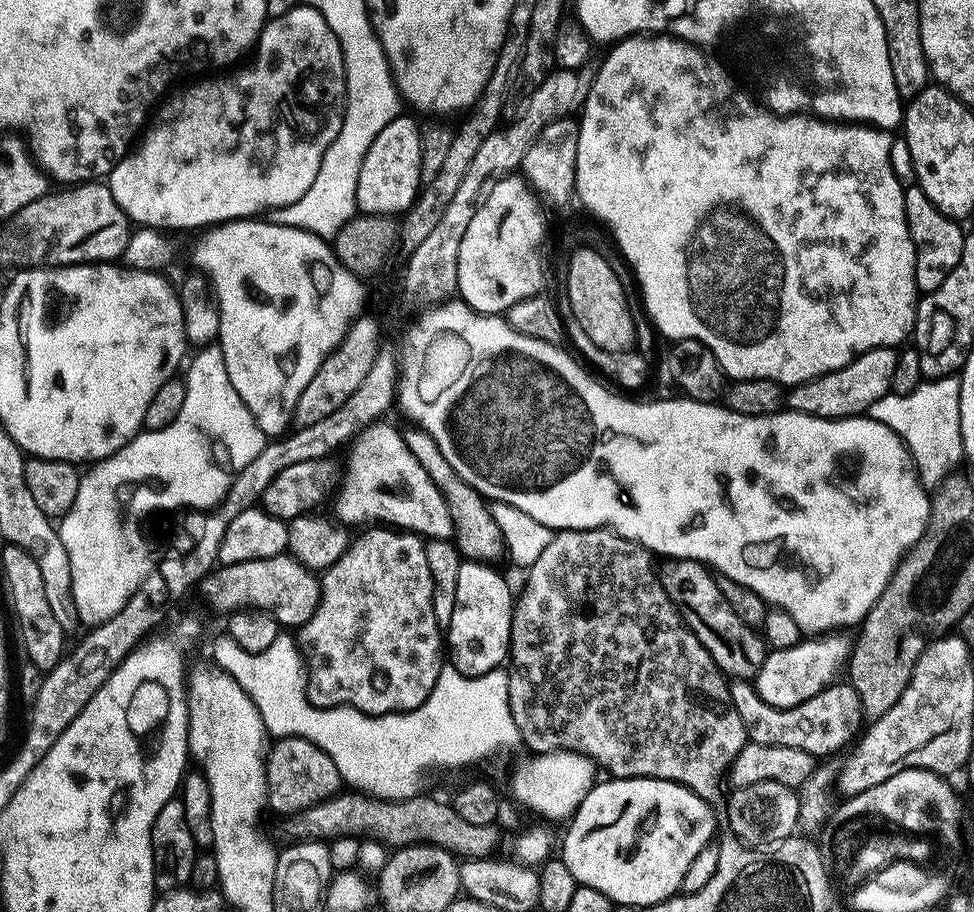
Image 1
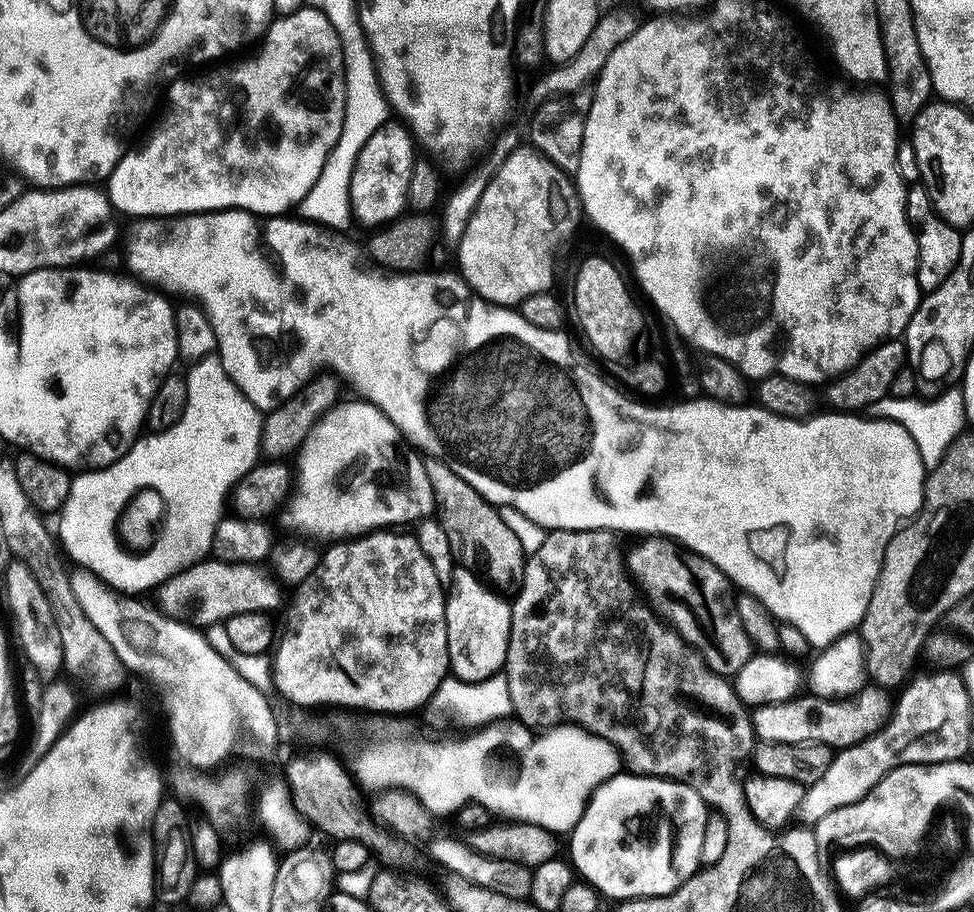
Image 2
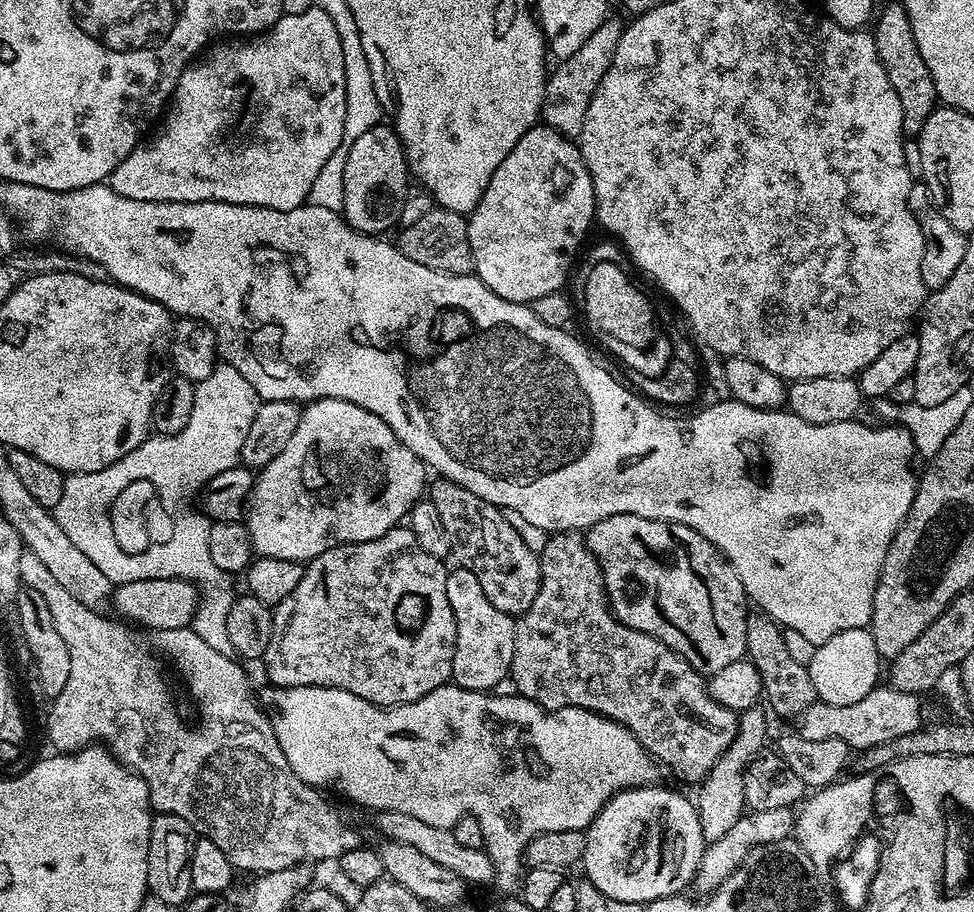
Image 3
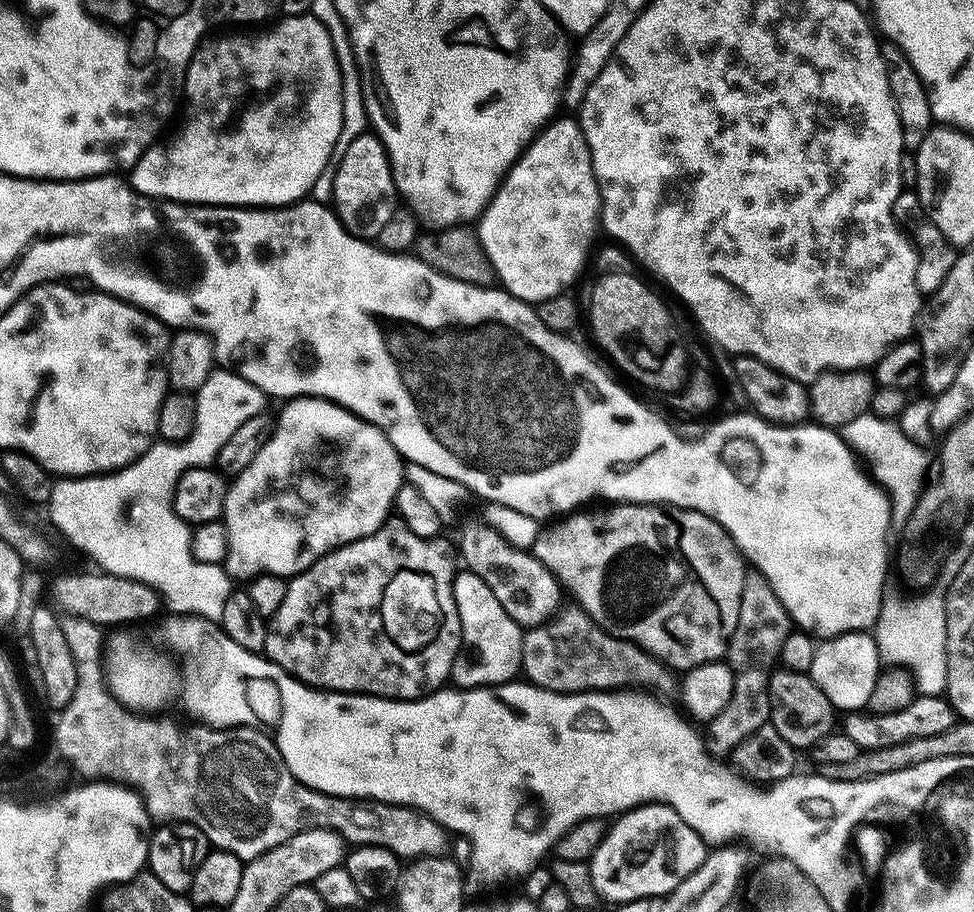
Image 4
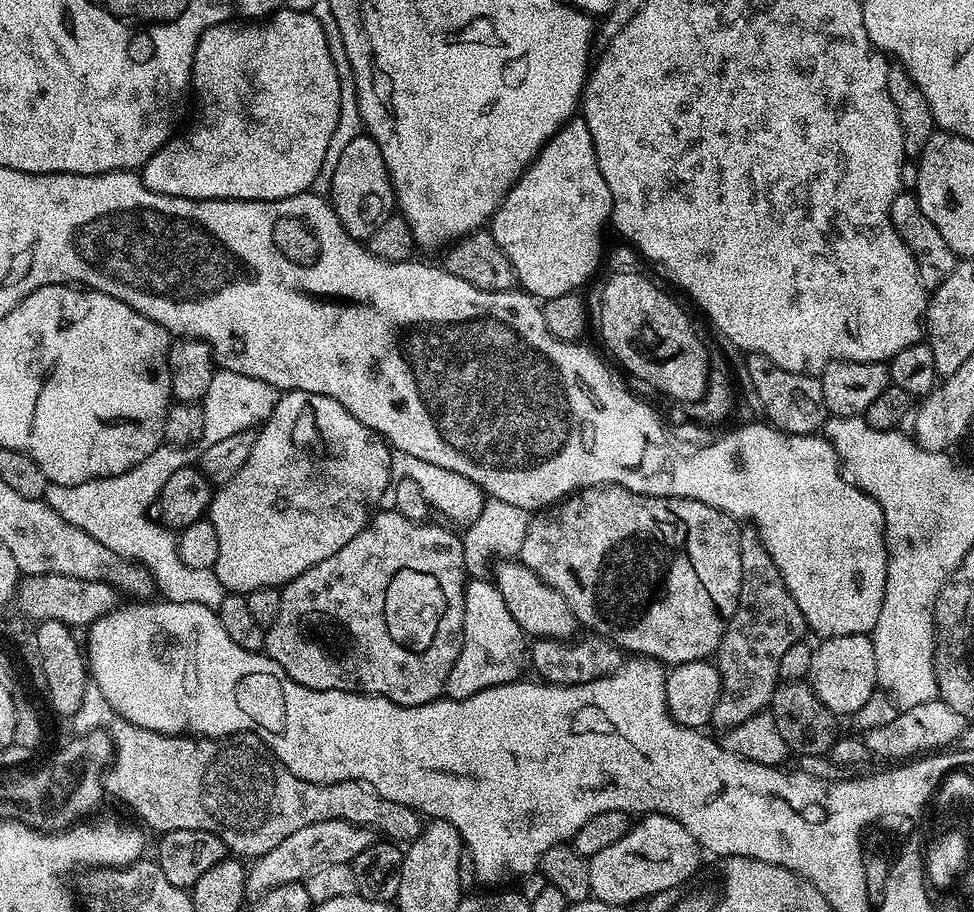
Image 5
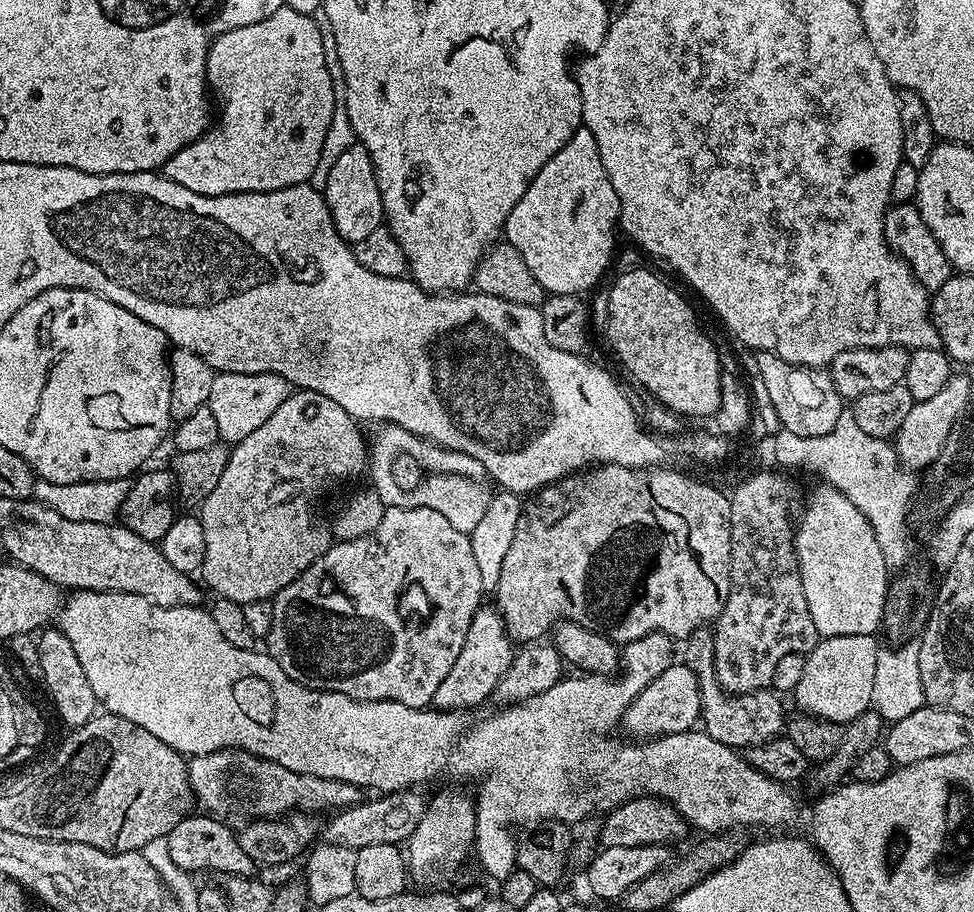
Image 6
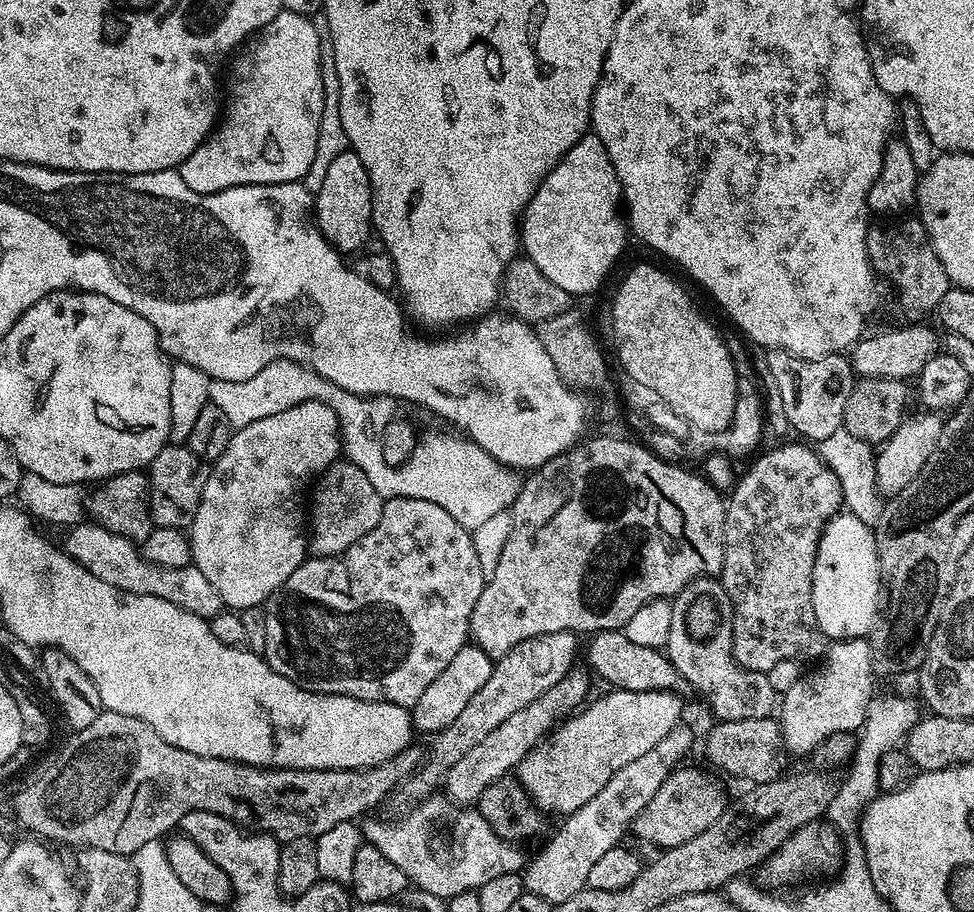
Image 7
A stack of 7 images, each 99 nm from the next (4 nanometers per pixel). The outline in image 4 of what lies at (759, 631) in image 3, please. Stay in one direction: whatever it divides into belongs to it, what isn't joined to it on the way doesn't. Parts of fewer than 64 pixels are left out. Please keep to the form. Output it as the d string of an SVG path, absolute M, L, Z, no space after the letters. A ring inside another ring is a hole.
M777 667L768 677L768 693L772 715L770 723L786 742L790 742L792 748L811 750L819 740L833 731L835 713L830 698L818 690L809 673Z

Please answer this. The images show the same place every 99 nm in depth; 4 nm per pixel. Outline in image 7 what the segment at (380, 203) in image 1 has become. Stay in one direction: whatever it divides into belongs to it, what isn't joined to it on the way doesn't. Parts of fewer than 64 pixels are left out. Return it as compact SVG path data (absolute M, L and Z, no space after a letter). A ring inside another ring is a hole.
M349 150L330 162L326 178L322 178L322 190L314 194L314 219L326 242L341 254L357 252L373 235L372 187L366 166L362 166L362 158L358 158L358 154Z

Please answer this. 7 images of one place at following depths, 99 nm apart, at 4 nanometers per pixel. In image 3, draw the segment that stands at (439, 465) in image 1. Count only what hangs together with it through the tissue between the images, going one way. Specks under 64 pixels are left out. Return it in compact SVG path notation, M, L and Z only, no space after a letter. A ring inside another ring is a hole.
M436 478L433 484L431 481L430 499L434 502L434 510L438 510L440 521L444 523L447 536L450 537L451 559L456 560L455 563L459 567L470 570L474 578L478 578L486 598L490 598L490 606L498 606L498 610L508 613L513 618L519 618L523 612L530 610L530 606L534 606L534 598L538 598L540 558L537 553L530 550L530 546L526 546L526 542L522 542L518 530L510 526L507 515L496 505L478 498L478 494L474 494L468 488L443 478Z

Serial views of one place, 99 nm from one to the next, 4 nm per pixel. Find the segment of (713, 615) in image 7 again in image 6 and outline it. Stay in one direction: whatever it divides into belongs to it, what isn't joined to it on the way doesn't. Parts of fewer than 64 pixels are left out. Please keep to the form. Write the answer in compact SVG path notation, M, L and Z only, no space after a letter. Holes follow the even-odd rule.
M701 630L687 641L688 657L686 663L700 683L700 710L702 728L710 738L722 742L737 750L753 748L755 744L764 744L775 740L785 731L786 715L784 704L779 695L772 690L759 692L741 692L733 694L721 686L716 677L716 658L712 649L713 637Z

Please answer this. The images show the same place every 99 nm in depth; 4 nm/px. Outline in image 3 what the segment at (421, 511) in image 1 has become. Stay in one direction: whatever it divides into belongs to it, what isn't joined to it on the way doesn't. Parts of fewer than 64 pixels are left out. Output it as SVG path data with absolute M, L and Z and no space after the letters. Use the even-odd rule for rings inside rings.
M349 400L311 401L301 411L298 430L286 442L282 454L255 473L246 505L253 553L307 562L343 544L370 542L397 527L425 495L424 472L424 461L399 440L381 416L370 414Z

